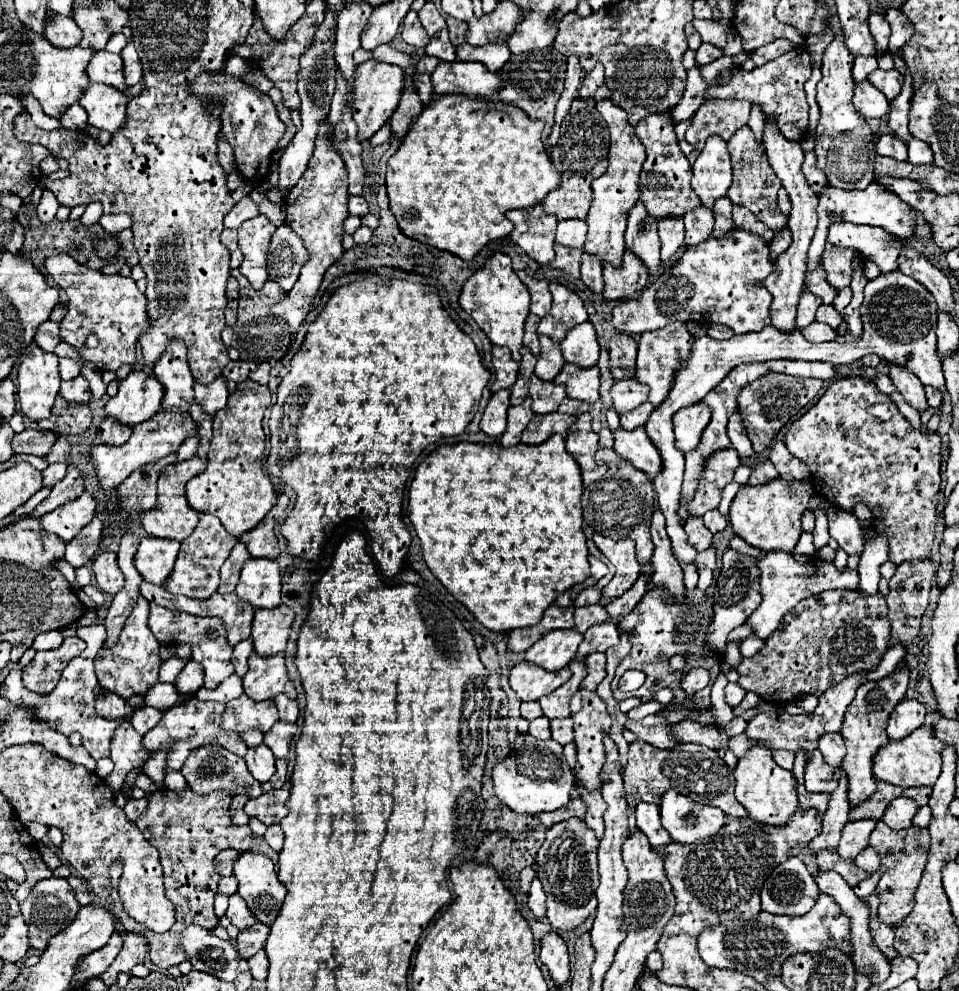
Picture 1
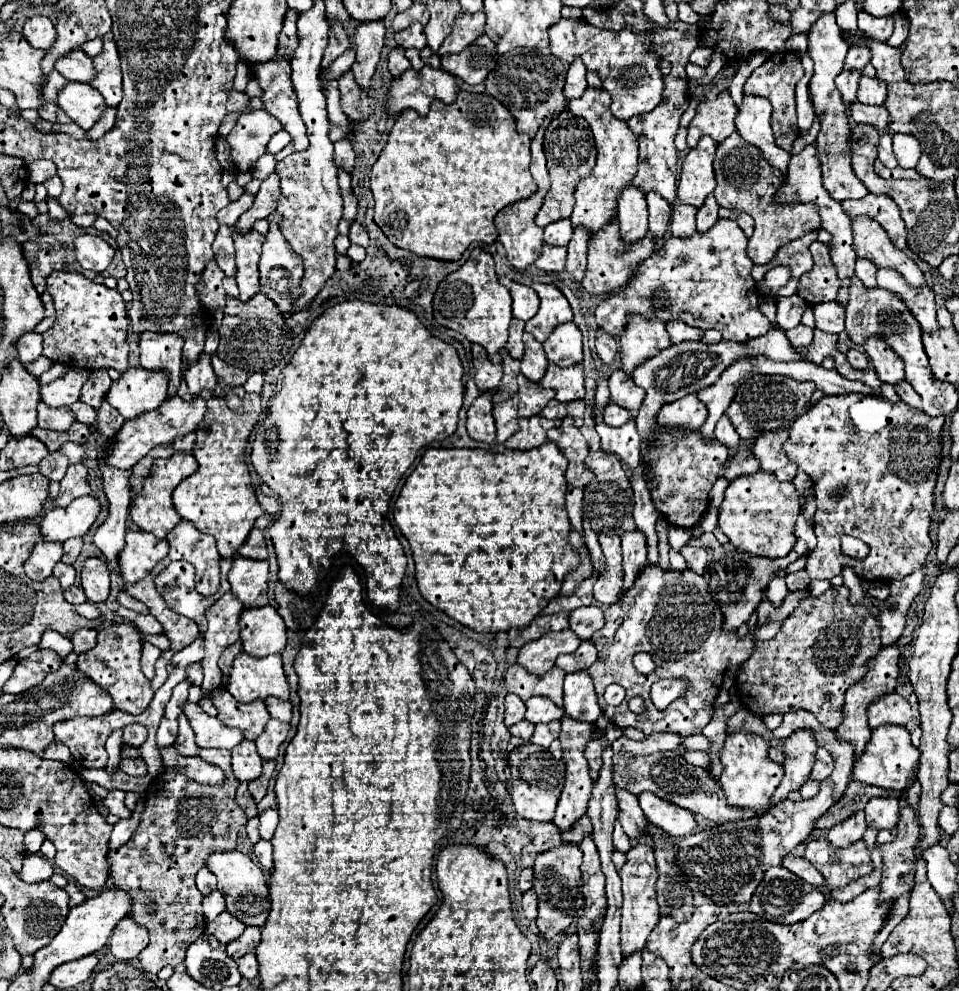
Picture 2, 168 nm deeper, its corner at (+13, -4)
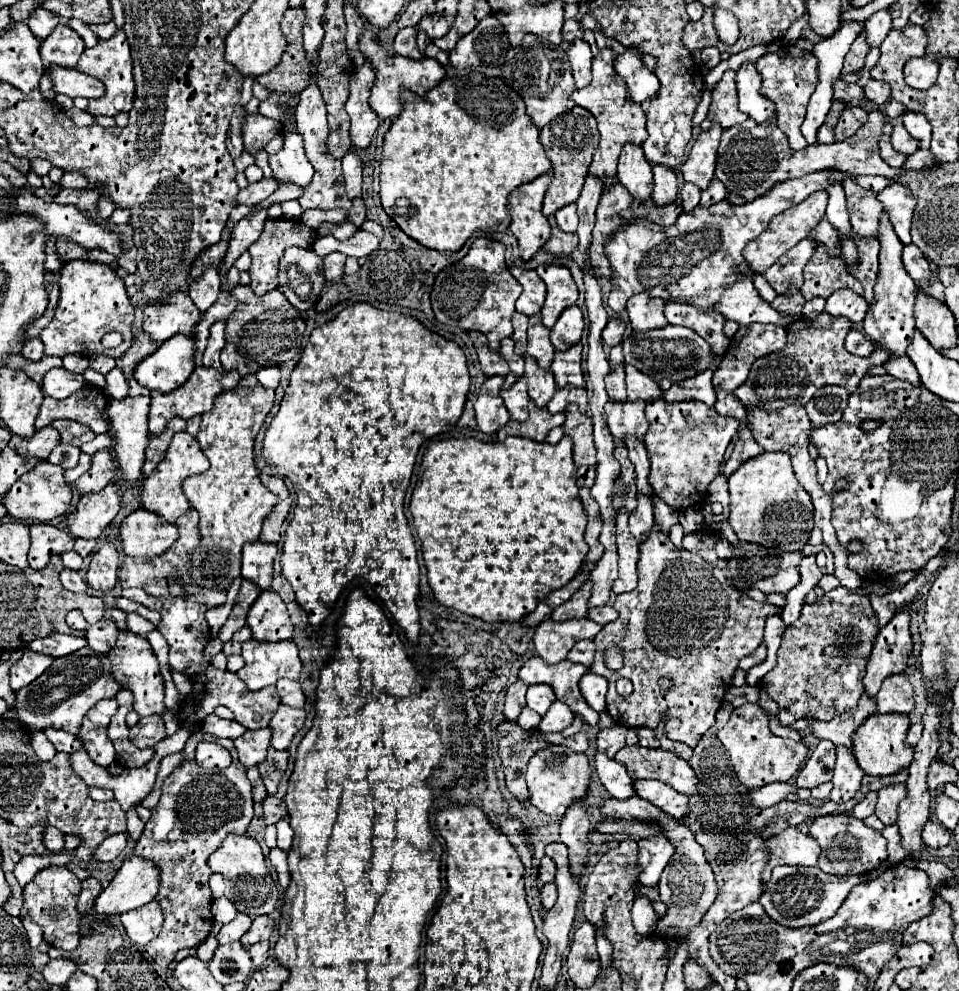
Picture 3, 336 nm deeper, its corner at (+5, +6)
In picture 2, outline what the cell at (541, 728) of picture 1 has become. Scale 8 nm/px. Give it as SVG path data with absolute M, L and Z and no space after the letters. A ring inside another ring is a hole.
M520 721L520 723L516 723L516 725L512 725L510 727L510 733L512 735L518 735L520 739L524 739L526 743L532 739L532 733L534 733L534 725L530 723L530 721Z

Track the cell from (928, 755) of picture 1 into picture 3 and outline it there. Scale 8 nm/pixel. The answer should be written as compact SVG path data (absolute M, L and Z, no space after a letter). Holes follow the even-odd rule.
M874 713L870 715L852 735L854 743L852 743L852 753L856 757L856 763L860 765L860 769L866 775L894 775L902 769L906 769L910 765L910 757L914 753L914 749L908 749L904 745L906 733L908 733L910 721L908 715L880 715Z

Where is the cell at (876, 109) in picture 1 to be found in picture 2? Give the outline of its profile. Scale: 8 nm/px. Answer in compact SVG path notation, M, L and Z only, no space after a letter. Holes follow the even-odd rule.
M842 69L842 73L838 75L836 87L838 87L842 99L846 101L846 105L858 103L858 81L860 81L860 73L858 71Z

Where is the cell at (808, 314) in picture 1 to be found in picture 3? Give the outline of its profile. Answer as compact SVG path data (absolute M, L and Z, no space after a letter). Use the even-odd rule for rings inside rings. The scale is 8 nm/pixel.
M792 293L792 295L780 295L770 303L778 313L782 315L800 315L802 313L802 305L804 305L804 297L802 293Z

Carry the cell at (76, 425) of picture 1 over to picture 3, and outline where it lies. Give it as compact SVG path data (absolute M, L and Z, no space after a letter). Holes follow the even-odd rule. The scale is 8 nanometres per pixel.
M54 421L52 427L60 431L60 435L62 435L62 443L76 445L76 447L80 447L82 443L92 441L92 439L96 437L96 435L92 433L90 427L78 423L78 421Z

